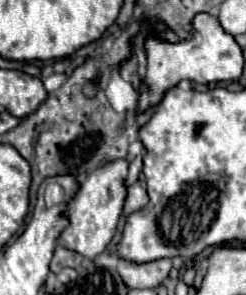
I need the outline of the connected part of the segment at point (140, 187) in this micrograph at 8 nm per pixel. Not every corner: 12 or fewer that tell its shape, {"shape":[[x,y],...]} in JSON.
{"shape":[[143,181],[127,189],[125,215],[147,205],[147,189]]}

